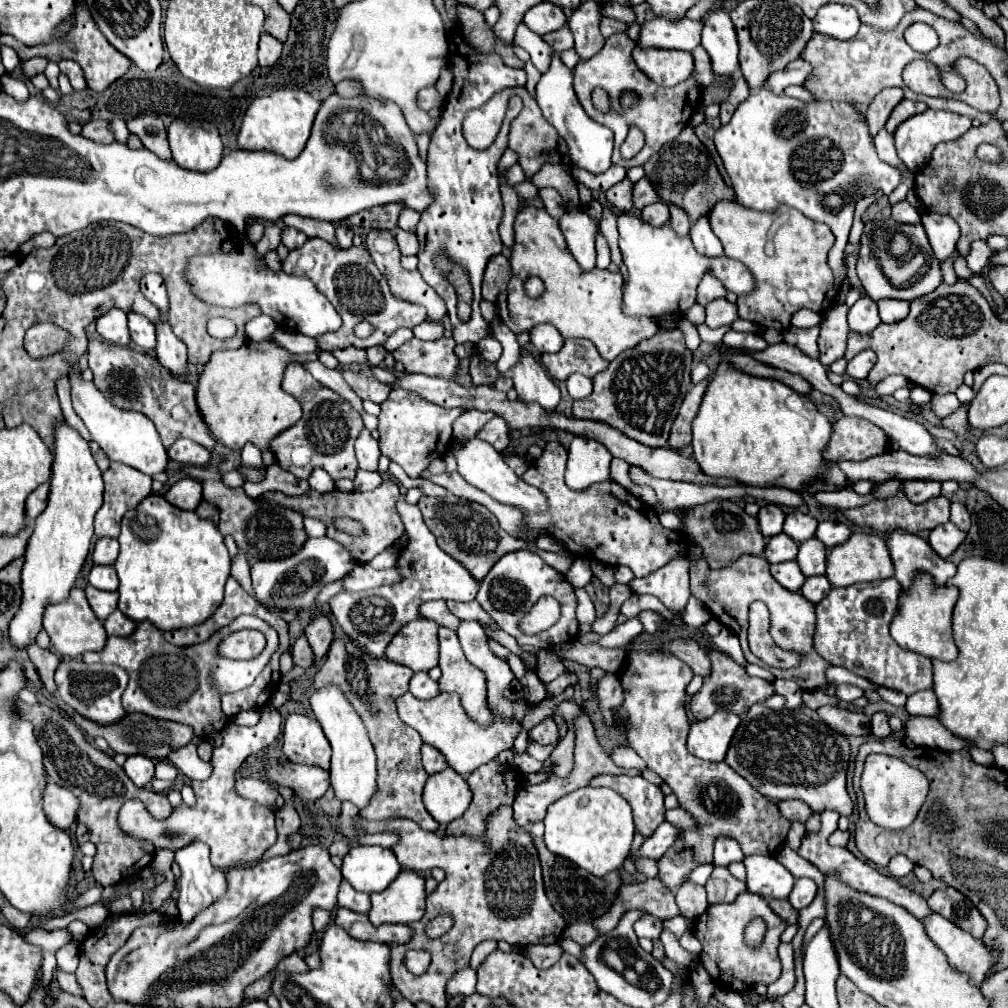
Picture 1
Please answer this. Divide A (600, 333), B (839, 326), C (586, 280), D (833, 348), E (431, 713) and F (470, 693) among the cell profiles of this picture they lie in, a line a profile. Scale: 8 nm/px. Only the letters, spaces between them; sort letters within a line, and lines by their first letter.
A C
B D
E
F

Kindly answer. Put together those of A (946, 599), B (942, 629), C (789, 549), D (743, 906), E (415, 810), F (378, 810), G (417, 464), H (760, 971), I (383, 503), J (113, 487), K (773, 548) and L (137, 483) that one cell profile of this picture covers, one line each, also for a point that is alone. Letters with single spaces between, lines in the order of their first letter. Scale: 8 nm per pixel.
A B
C K
D H
E F
G
I
J L

